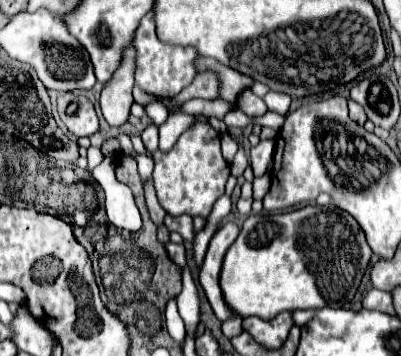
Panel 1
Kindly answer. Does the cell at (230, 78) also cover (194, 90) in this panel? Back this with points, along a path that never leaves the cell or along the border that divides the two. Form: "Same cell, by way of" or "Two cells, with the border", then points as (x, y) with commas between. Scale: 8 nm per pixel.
Two cells, with the border (200, 72), (207, 69), (217, 72), (222, 83), (220, 98)

